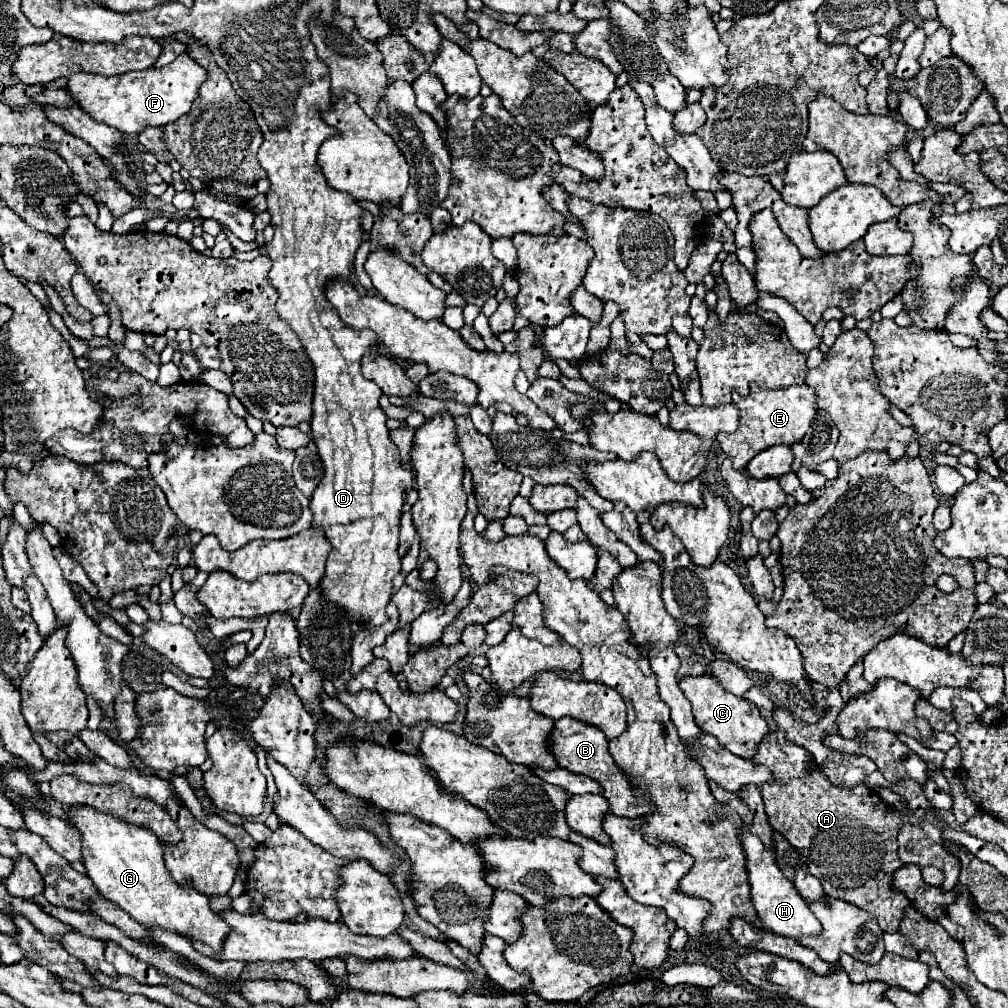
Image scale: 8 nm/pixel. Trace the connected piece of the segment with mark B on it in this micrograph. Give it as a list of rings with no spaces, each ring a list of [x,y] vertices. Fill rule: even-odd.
[[[568,717],[558,719],[554,723],[554,731],[550,735],[550,747],[558,755],[560,767],[564,767],[564,769],[568,769],[572,773],[588,775],[588,777],[596,779],[602,785],[602,789],[604,789],[602,795],[608,799],[610,811],[616,813],[618,817],[638,819],[638,817],[652,815],[656,811],[656,807],[654,807],[654,803],[650,801],[648,795],[636,797],[636,793],[632,789],[632,783],[630,783],[630,777],[624,771],[620,771],[620,767],[612,759],[610,751],[608,751],[608,737],[598,727],[592,727],[588,723],[568,719]]]

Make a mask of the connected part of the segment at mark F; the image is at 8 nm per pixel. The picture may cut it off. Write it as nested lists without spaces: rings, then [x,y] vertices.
[[[188,53],[178,55],[166,67],[150,67],[142,71],[130,71],[116,77],[76,73],[68,79],[66,89],[78,99],[80,107],[92,115],[92,119],[116,127],[122,133],[138,135],[146,127],[168,125],[192,109],[194,99],[202,83],[208,79],[208,71],[200,67]]]

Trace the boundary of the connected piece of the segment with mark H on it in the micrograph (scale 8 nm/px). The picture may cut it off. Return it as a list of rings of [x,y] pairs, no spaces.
[[[742,831],[740,839],[742,839],[744,853],[746,853],[746,867],[748,867],[750,885],[752,885],[752,901],[754,901],[754,907],[762,921],[762,927],[776,935],[792,937],[792,939],[800,939],[806,935],[820,935],[822,927],[820,927],[818,919],[812,915],[808,903],[800,897],[796,887],[792,887],[792,883],[778,871],[774,853],[768,851],[766,847],[762,847],[760,839],[756,839],[748,831]]]

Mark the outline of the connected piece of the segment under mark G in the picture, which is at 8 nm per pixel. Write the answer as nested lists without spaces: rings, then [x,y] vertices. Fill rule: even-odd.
[[[70,807],[66,819],[74,827],[80,827],[80,833],[84,835],[84,865],[104,899],[116,903],[146,931],[166,929],[210,945],[214,953],[222,951],[230,933],[228,923],[210,909],[206,895],[200,895],[190,887],[176,887],[166,871],[162,845],[152,831],[128,825],[112,815],[92,811],[90,807]]]

